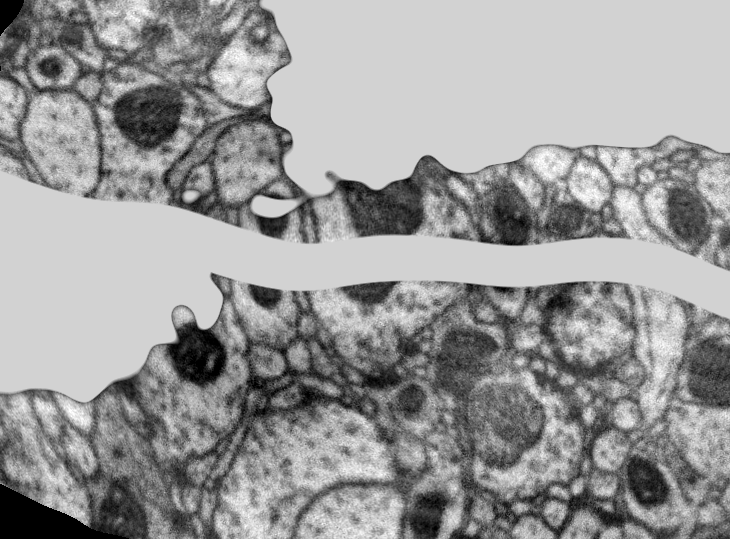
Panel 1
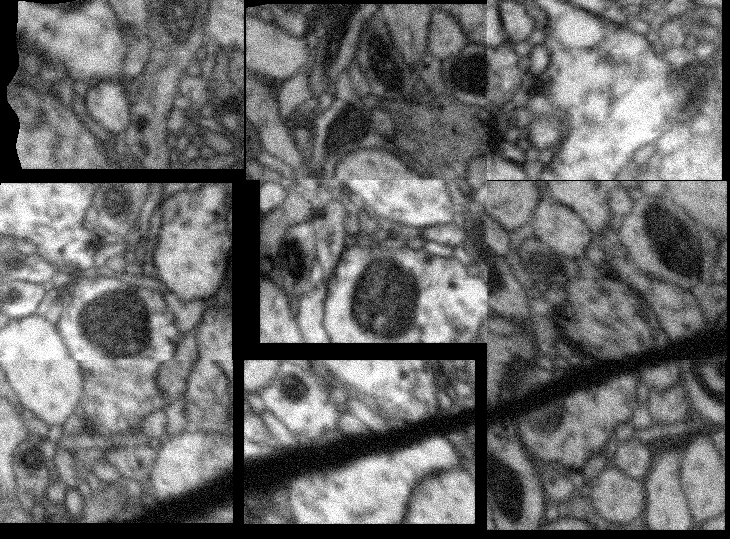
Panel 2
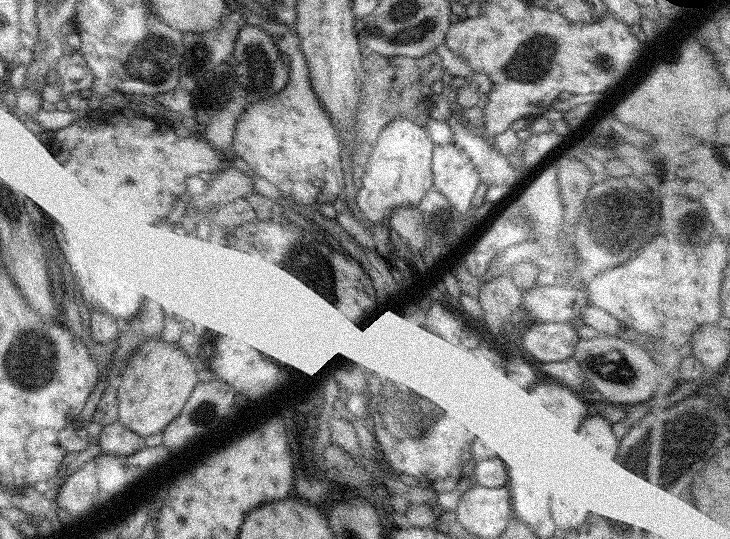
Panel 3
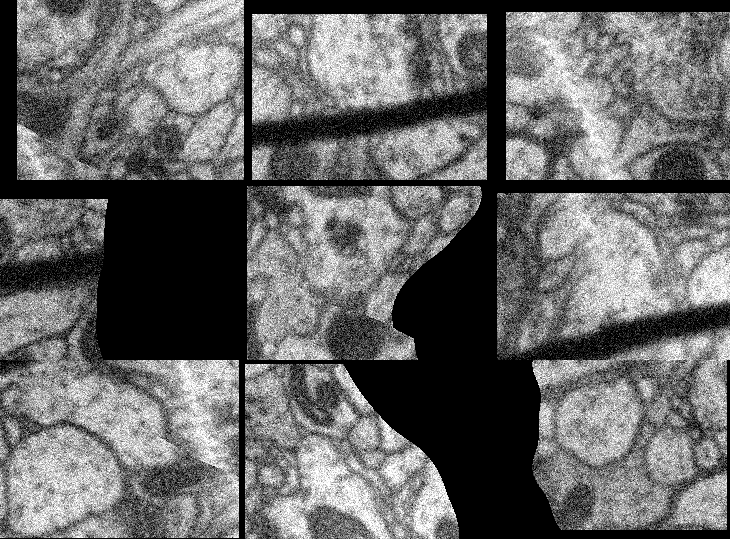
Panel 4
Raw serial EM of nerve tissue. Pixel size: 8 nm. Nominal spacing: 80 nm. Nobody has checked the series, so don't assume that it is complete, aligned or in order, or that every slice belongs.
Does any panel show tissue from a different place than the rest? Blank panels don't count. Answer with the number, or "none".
none

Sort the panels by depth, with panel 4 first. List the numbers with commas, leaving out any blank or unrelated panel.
4, 3, 1, 2

